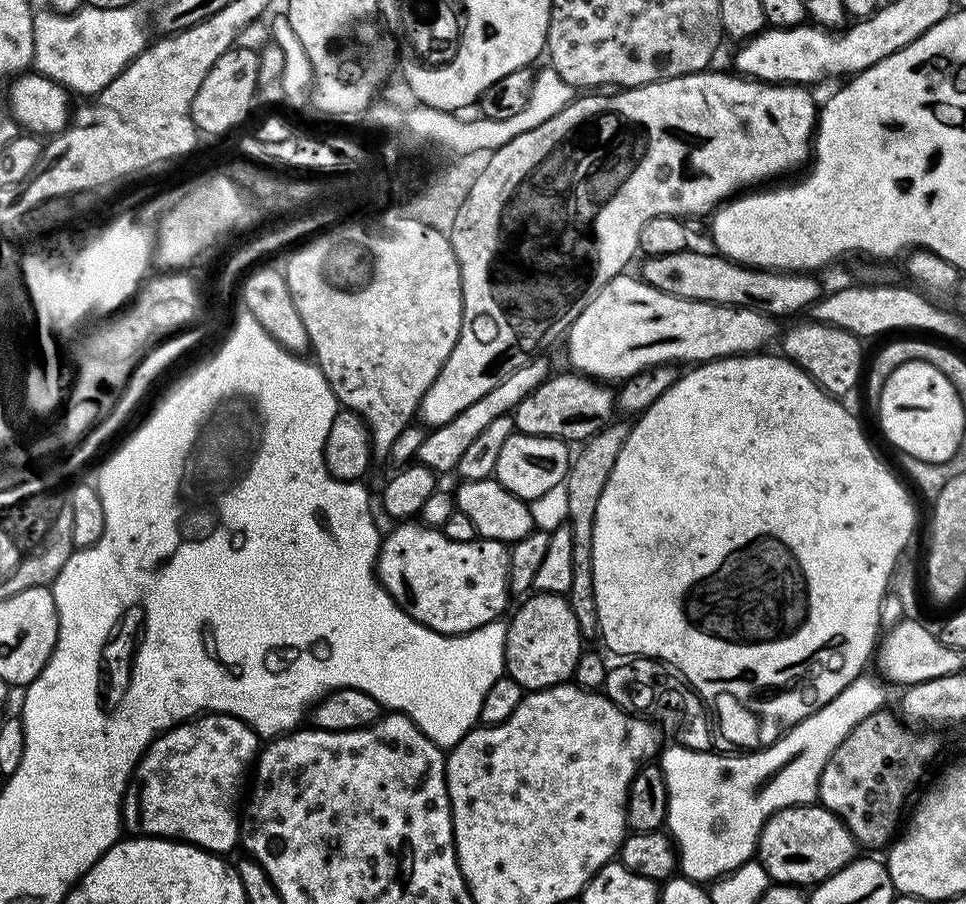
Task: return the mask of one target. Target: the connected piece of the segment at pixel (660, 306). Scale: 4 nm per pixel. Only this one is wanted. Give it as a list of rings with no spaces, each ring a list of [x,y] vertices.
[[[621,274],[606,282],[606,286],[598,290],[596,297],[582,310],[582,314],[578,314],[578,318],[568,327],[566,333],[568,360],[572,363],[569,365],[597,382],[625,382],[651,368],[675,365],[677,362],[683,362],[682,360],[685,360],[685,365],[695,366],[722,356],[758,352],[765,349],[762,347],[776,334],[779,335],[779,323],[755,308],[683,300],[644,283],[635,275],[628,275]]]

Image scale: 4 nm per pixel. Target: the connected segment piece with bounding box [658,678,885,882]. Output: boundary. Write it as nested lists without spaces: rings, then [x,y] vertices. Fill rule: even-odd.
[[[858,678],[826,706],[759,750],[715,756],[712,750],[665,747],[658,756],[668,791],[667,831],[678,849],[678,868],[689,880],[712,882],[757,855],[760,832],[775,812],[817,799],[820,775],[834,750],[867,716],[885,707],[884,692]]]

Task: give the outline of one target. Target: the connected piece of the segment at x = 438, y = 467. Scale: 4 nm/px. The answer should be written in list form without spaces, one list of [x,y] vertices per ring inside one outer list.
[[[527,363],[518,370],[514,370],[514,374],[510,374],[510,378],[506,378],[494,390],[490,390],[490,394],[482,394],[478,402],[470,402],[470,406],[466,406],[466,410],[462,410],[458,418],[450,418],[450,422],[431,429],[425,435],[422,446],[414,449],[415,459],[425,467],[431,468],[436,474],[450,470],[452,472],[457,467],[462,454],[473,445],[474,440],[487,430],[492,422],[515,413],[516,407],[528,397],[534,387],[532,367],[531,363]]]

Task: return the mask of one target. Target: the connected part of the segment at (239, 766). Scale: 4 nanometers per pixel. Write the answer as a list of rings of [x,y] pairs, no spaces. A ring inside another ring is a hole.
[[[221,712],[201,714],[160,733],[140,757],[124,792],[123,827],[140,838],[174,840],[213,854],[225,854],[237,847],[240,838],[236,795],[244,771],[249,771],[257,756],[255,730]]]

